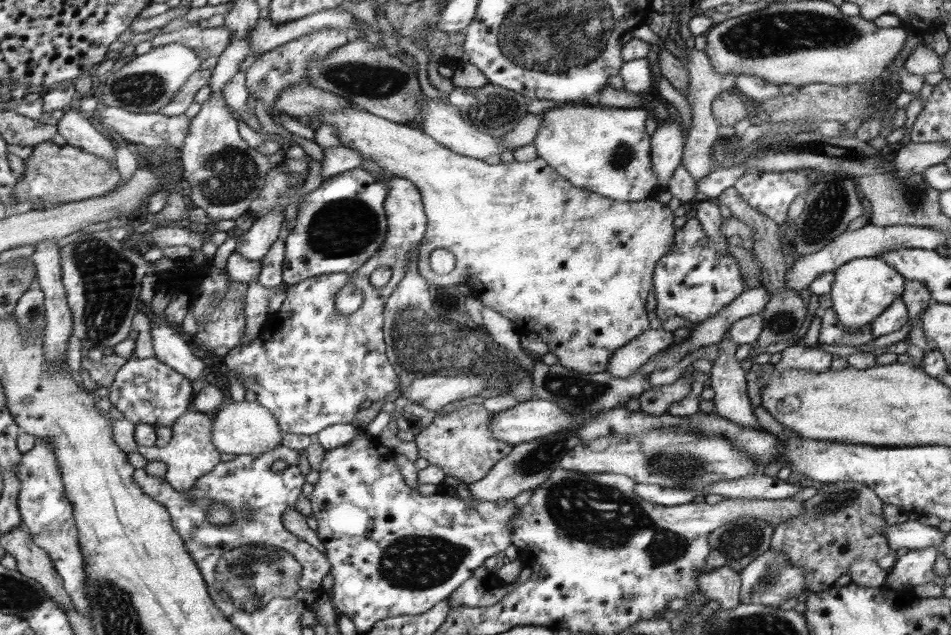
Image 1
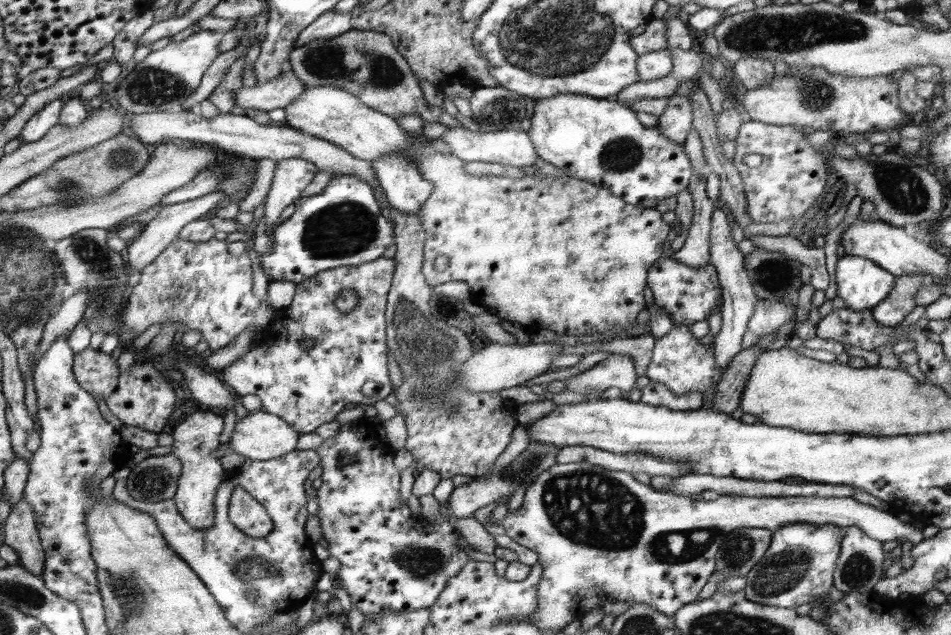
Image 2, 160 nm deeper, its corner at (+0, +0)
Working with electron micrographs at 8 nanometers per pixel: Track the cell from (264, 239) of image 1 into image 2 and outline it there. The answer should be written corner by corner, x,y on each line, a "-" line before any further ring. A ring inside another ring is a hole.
289,158
276,161
272,188
267,196
264,218
267,227
273,228
282,222
280,214
284,208
294,205
302,197
315,174
316,165
303,158

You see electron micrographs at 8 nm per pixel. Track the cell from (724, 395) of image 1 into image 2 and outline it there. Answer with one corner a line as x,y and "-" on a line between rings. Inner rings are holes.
717,200
714,203
711,216
709,239
711,244
710,263
714,265
721,285
722,324
721,330
715,336
712,344
715,346
715,359
717,365
721,368
722,374
727,369
729,360
743,349
741,344
746,333
746,326
748,326
749,318
756,310
755,304
759,299
756,292
754,292
754,286
752,286
750,278
748,278
747,270
744,268
745,254
740,252
730,229
730,220
728,220
726,212
722,210
720,201

